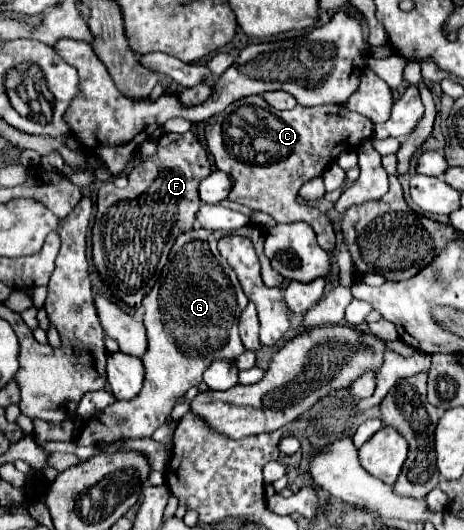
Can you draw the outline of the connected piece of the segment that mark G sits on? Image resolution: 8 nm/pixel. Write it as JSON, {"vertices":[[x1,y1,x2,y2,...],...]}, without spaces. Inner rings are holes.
{"vertices":[[193,228,181,234,171,250,169,266,161,274,161,282,145,296,145,328,149,348,145,352,145,384,137,398,127,402,113,402,95,414,91,428,83,428,77,444,97,446,123,438,151,436,161,424,171,418,173,400,187,394,189,388,203,382,203,372,213,360,235,360,245,352,237,332,239,312,247,306,247,296,233,278,233,270,221,260,217,242,221,232]]}

